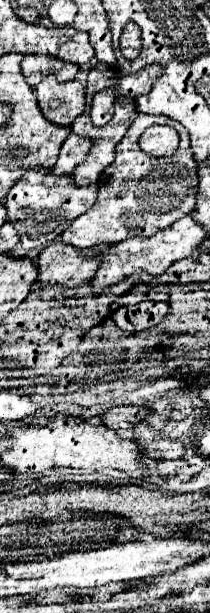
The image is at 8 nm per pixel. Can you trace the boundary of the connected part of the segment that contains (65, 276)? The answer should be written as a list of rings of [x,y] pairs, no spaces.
[[[53,241],[35,259],[37,271],[39,271],[37,275],[39,287],[43,289],[47,285],[79,287],[87,283],[99,265],[97,255],[105,249],[109,249],[109,245],[99,245],[97,249],[77,251],[73,245]]]

